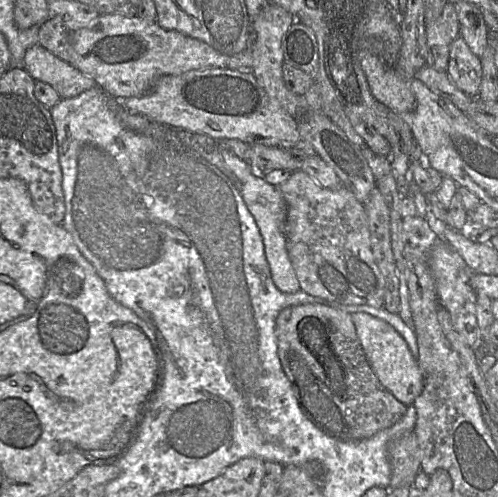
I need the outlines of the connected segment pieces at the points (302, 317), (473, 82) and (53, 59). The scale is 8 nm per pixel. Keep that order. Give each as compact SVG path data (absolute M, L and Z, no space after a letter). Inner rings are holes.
M299 304L282 309L275 325L278 357L303 414L330 437L358 442L394 426L405 416L408 406L399 402L375 376L357 338L351 314L339 310L337 305L340 304Z
M458 36L451 45L446 72L458 89L472 98L478 97L482 82L481 60L470 50L462 36Z
M36 44L27 49L21 65L35 81L51 85L61 99L72 98L97 86L95 80Z

